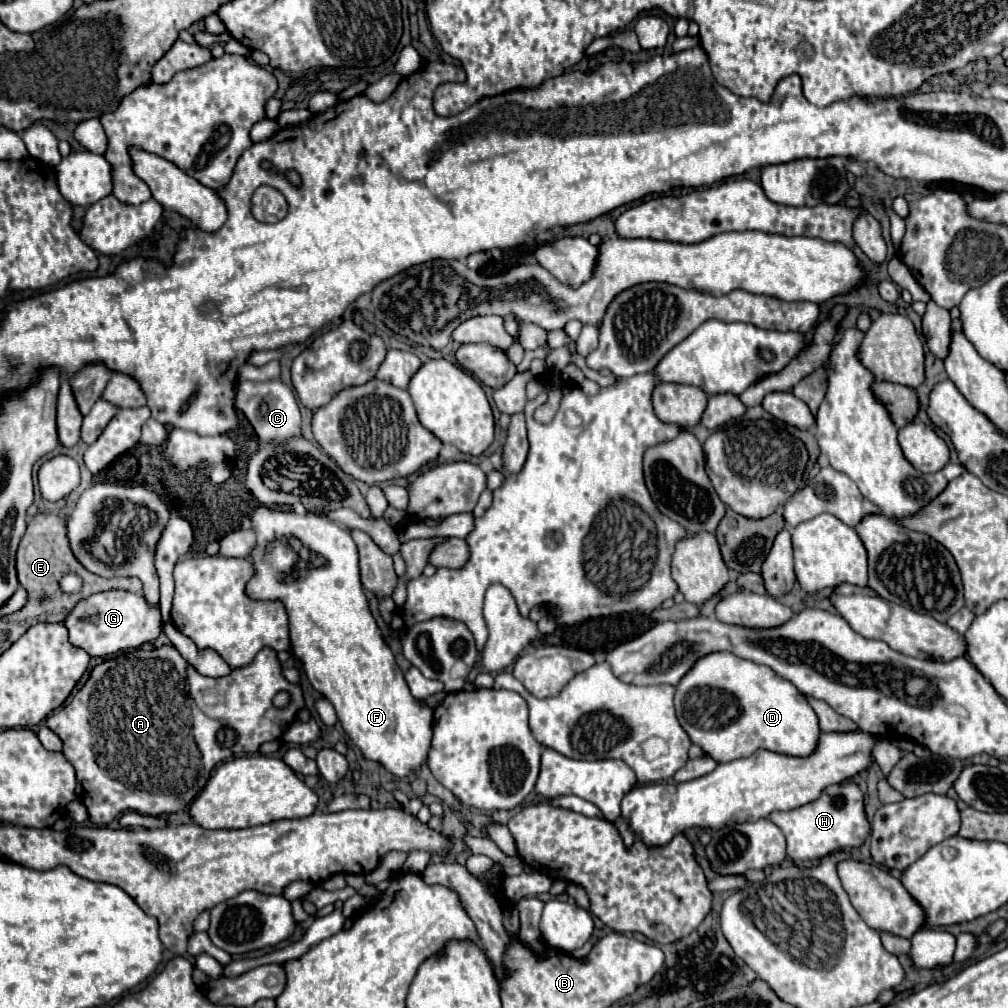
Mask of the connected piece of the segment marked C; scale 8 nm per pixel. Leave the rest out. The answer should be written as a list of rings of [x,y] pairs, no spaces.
[[[269,379],[263,383],[255,381],[239,381],[235,393],[235,407],[245,413],[249,423],[253,425],[257,437],[261,441],[275,441],[275,439],[289,439],[301,435],[301,413],[295,401],[293,391],[281,379]]]

